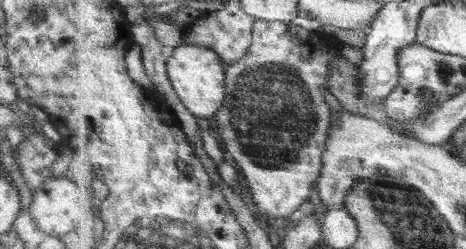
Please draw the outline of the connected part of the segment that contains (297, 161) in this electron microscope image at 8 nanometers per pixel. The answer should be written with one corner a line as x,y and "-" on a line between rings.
258,20
257,25
254,26
254,41
246,57
237,63
234,63
232,67
227,71
227,89
225,106
218,112
214,118
218,124
218,131
220,136
226,144
225,149
234,161
236,166
245,174
249,187
252,190
253,199
258,206
261,215
264,217
264,223
267,225
278,224
282,222
284,217
290,217
294,212
297,212
306,201
309,201
314,187
319,185
319,179
322,177
325,158
325,151
329,147
330,133
333,130
333,113
326,101
326,89
328,90
328,81
330,81
330,73
332,73
332,63
342,55
342,47
344,42
336,36
332,36
322,30
309,30
301,25
295,24
292,21
268,21

